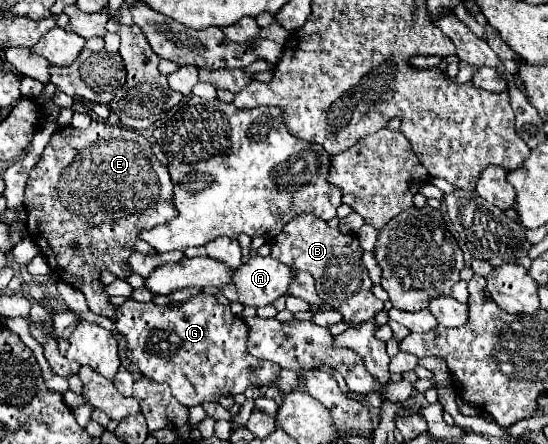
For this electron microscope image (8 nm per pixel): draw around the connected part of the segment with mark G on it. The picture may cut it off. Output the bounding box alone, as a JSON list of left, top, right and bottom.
[115,294,280,408]

